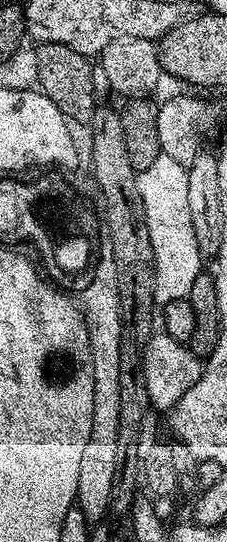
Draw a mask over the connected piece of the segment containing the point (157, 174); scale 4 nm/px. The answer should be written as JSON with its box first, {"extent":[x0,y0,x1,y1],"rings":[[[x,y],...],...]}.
{"extent":[138,153,202,307],"rings":[[[160,153],[150,168],[139,171],[138,196],[142,196],[142,208],[146,216],[146,228],[150,228],[150,244],[156,261],[156,301],[161,307],[170,300],[187,298],[190,284],[202,273],[202,255],[198,248],[198,236],[194,236],[194,223],[190,220],[190,200],[186,197],[188,166]]]}

